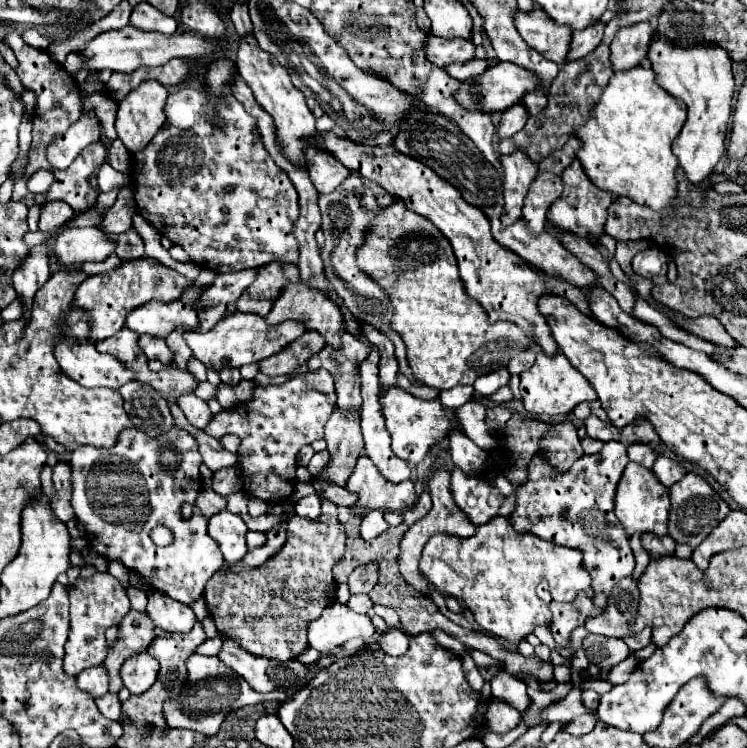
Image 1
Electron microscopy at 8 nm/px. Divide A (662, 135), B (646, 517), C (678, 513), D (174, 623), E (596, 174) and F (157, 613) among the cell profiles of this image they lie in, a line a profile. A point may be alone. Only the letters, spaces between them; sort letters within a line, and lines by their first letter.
A E
B
C
D F

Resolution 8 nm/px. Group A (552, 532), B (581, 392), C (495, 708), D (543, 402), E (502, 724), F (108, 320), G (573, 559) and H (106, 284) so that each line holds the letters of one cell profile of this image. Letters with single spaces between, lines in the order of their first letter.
A
B D
C E
F H
G

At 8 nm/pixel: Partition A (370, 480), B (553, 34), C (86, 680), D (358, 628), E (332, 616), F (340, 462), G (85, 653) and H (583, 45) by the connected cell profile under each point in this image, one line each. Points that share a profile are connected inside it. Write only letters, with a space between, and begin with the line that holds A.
A
B
C
D E
F
G
H

